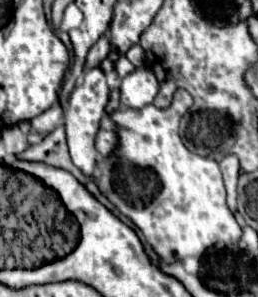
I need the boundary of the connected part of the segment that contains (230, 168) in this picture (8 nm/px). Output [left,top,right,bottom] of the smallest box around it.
[219,155,240,211]

